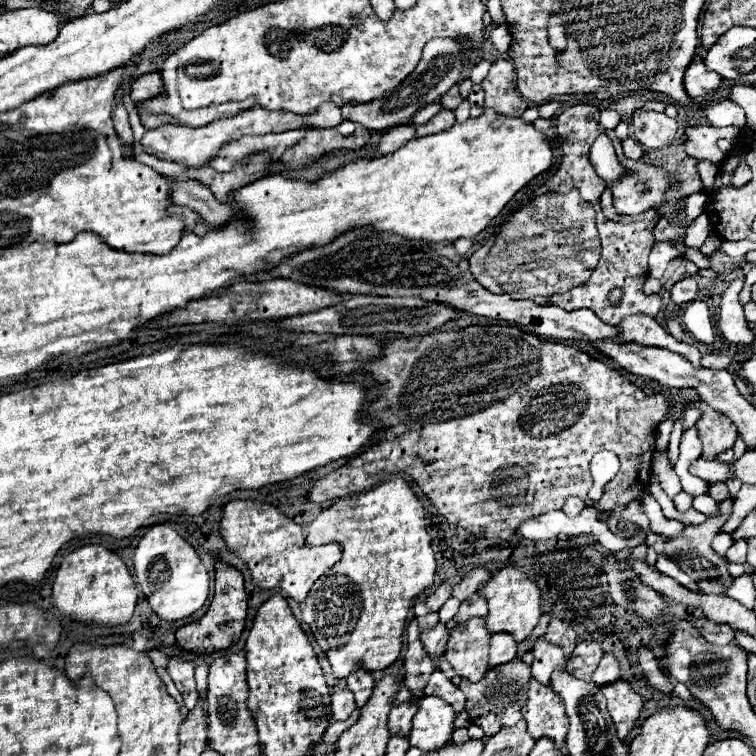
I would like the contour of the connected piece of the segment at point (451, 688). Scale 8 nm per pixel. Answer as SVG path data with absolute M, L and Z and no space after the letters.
M436 669L436 671L430 675L430 681L428 681L428 685L424 687L424 693L426 693L426 695L438 695L438 697L442 697L444 701L448 701L448 703L454 707L456 713L464 709L464 701L466 701L466 699L464 699L464 693L444 675L442 669Z

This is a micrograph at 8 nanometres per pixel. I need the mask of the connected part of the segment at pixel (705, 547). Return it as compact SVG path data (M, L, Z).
M724 499L718 503L720 505L720 513L716 513L716 517L708 517L702 525L686 525L686 531L682 537L678 539L670 539L666 545L666 555L674 557L680 565L680 569L684 573L688 573L700 591L704 593L718 593L722 595L734 581L734 577L728 573L728 561L724 557L720 557L712 547L712 537L722 529L722 525L730 519L732 515L732 499Z

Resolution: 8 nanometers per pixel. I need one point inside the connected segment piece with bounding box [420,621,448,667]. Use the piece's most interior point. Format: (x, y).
(434, 639)

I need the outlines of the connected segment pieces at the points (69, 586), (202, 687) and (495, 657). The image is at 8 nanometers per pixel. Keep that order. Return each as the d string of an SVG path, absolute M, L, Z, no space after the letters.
M82 545L74 549L60 565L52 585L54 607L58 607L66 617L86 623L122 625L132 617L136 601L138 585L118 553L106 549L104 545Z
M200 663L196 667L196 683L198 683L198 691L202 697L206 697L206 675L208 675L208 665Z
M494 633L492 643L490 643L490 667L502 665L510 659L514 659L516 653L516 641L508 637L508 633Z

